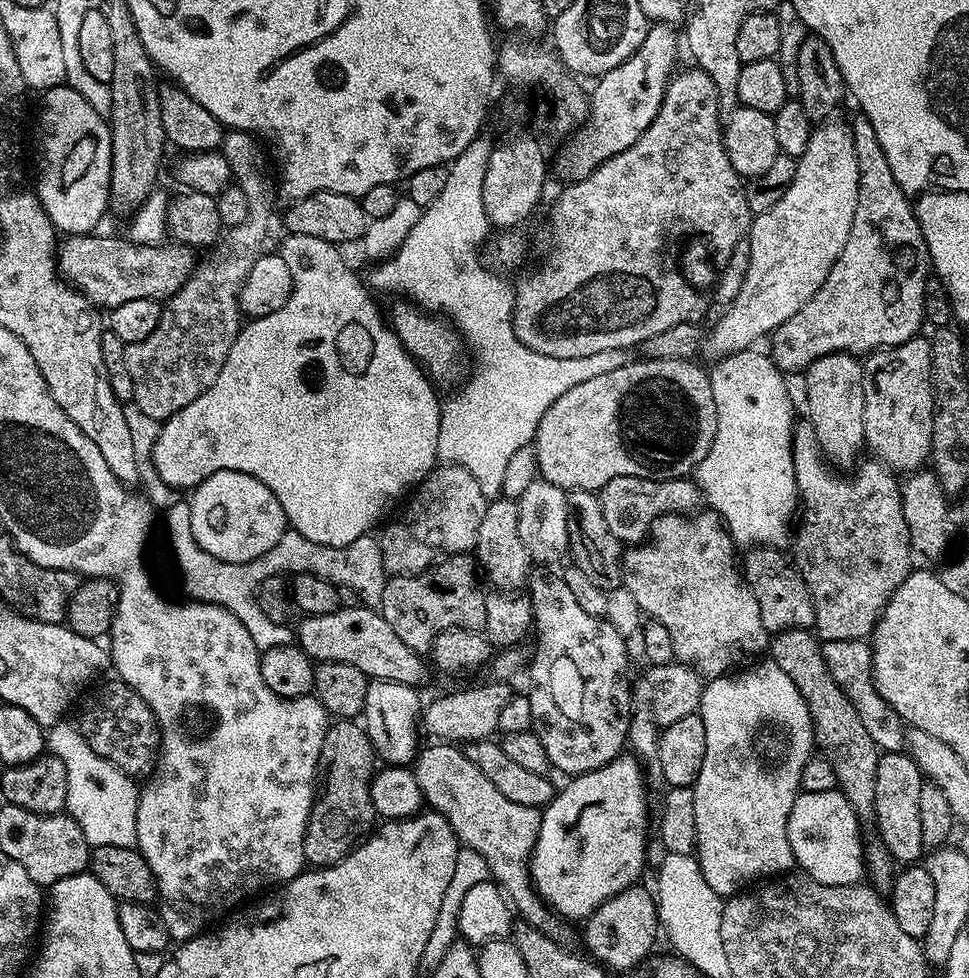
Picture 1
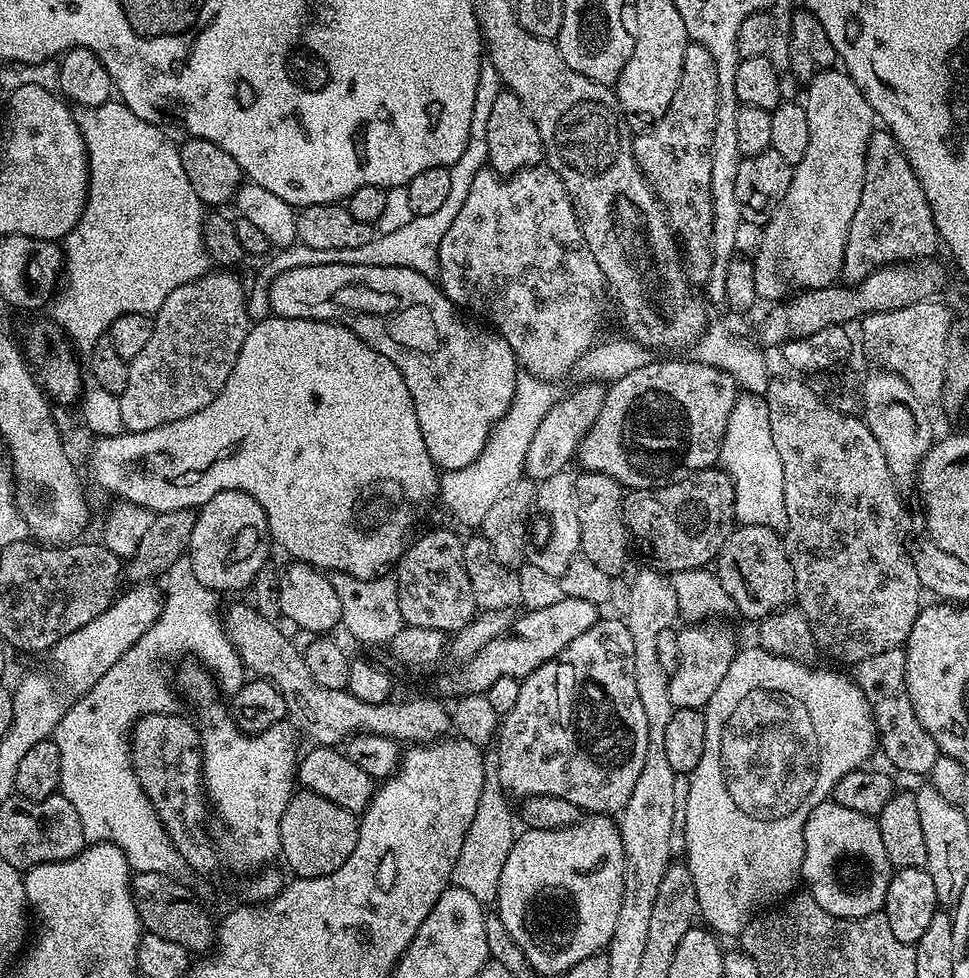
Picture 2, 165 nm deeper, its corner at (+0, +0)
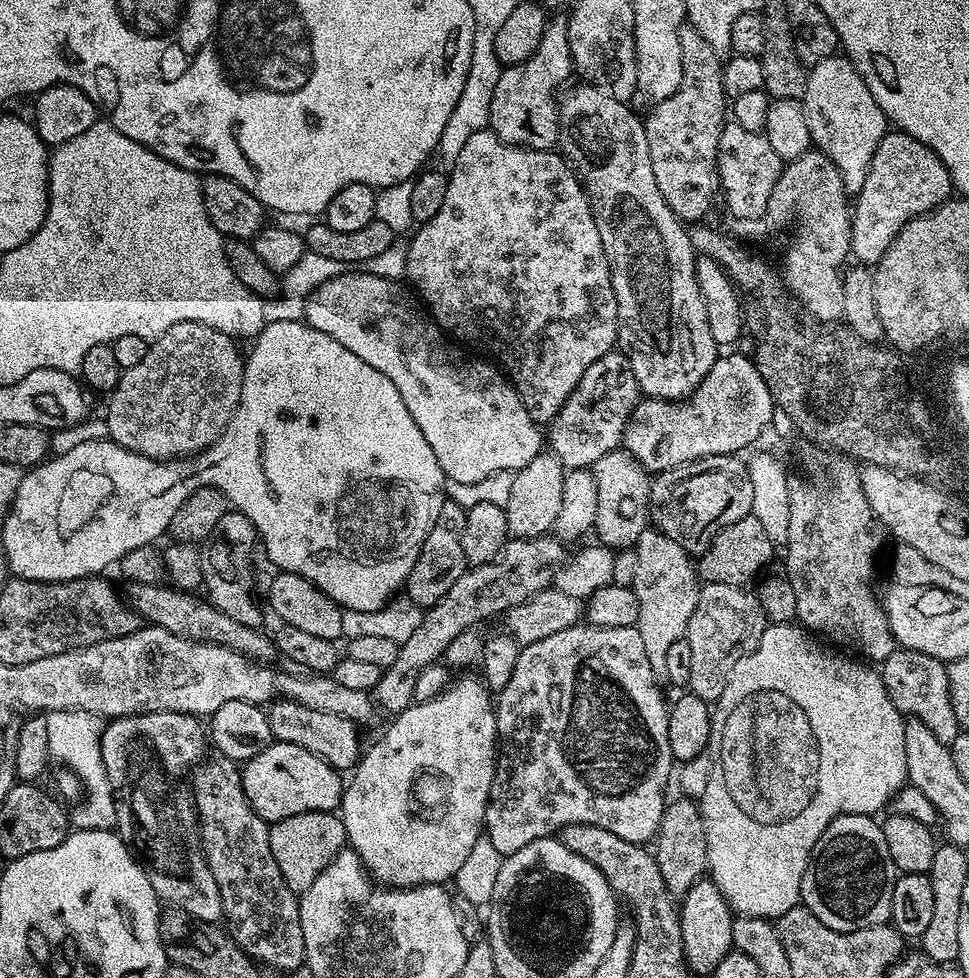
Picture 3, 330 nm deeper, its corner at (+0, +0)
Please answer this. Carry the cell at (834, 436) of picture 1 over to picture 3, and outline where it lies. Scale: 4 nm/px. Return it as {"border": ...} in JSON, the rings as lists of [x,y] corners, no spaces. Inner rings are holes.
{"border":[[[809,150],[806,154],[787,161],[774,185],[774,194],[770,194],[766,217],[768,228],[788,239],[788,245],[784,248],[784,266],[782,265],[785,286],[796,288],[797,295],[808,303],[813,321],[836,322],[842,317],[842,269],[845,267],[844,259],[849,259],[852,250],[852,210],[850,193],[844,189],[838,166],[834,166],[830,157],[819,150]]]}

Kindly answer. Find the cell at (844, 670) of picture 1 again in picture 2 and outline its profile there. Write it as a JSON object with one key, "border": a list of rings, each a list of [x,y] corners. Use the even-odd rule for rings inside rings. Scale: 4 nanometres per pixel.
{"border":[[[903,647],[882,650],[882,654],[874,654],[874,658],[861,661],[855,665],[854,679],[872,712],[872,721],[876,723],[879,751],[884,751],[885,758],[898,771],[927,777],[928,771],[942,753],[934,738],[926,734],[926,726],[918,722],[918,714],[914,714],[914,706],[906,690],[906,658]]]}

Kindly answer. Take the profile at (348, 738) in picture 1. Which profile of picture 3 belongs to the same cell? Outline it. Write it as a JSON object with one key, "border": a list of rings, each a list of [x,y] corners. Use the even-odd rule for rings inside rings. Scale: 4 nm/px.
{"border":[[[307,812],[306,814],[294,814],[290,818],[280,820],[269,827],[270,854],[274,854],[274,862],[278,862],[278,870],[282,872],[282,878],[286,886],[297,894],[303,894],[307,888],[314,886],[314,878],[334,862],[334,858],[345,851],[348,835],[344,829],[344,821],[336,812]]]}

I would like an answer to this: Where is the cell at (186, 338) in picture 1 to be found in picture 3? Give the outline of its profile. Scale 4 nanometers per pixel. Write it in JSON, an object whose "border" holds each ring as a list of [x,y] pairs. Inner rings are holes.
{"border":[[[180,322],[170,326],[166,334],[149,343],[146,358],[142,358],[138,366],[121,371],[118,386],[107,397],[107,435],[126,450],[165,462],[191,458],[211,448],[224,433],[240,401],[244,360],[236,344],[237,341],[225,332],[198,322]]]}

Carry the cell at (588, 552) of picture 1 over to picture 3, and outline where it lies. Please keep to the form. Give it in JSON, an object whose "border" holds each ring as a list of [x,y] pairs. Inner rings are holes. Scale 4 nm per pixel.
{"border":[[[617,450],[602,454],[598,462],[594,462],[590,469],[594,478],[594,486],[598,488],[597,509],[594,513],[594,536],[605,548],[613,550],[628,550],[638,542],[644,529],[649,527],[648,495],[652,489],[652,480],[647,470],[632,457],[629,452]]]}

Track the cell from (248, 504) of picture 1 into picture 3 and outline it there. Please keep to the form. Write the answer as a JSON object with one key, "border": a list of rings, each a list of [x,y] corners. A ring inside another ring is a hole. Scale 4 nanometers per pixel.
{"border":[[[230,510],[222,522],[214,526],[212,535],[200,552],[202,588],[207,599],[212,601],[215,608],[222,610],[222,614],[230,614],[234,622],[242,622],[242,626],[255,629],[261,627],[260,612],[252,597],[252,543],[255,545],[257,540],[256,527],[242,513]]]}

